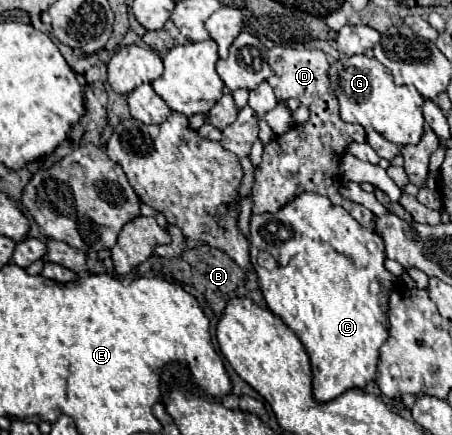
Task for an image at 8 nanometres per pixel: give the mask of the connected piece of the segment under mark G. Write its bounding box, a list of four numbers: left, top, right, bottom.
[330,54,424,146]

